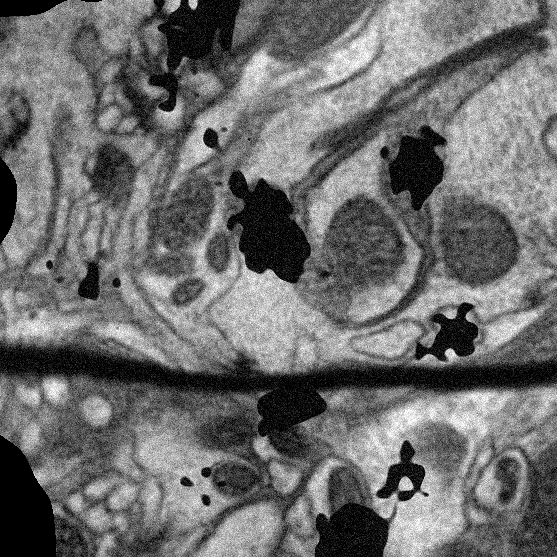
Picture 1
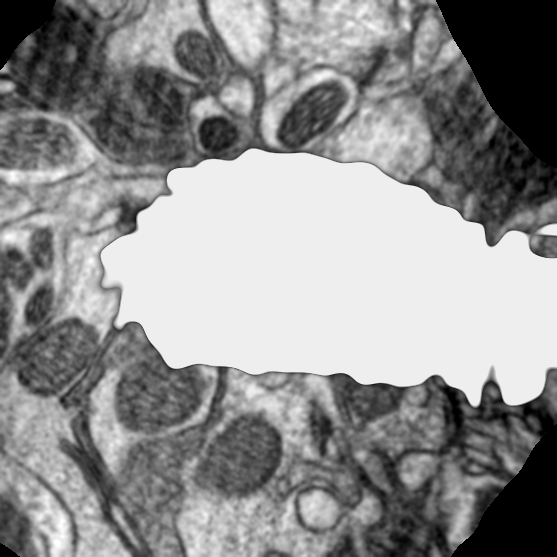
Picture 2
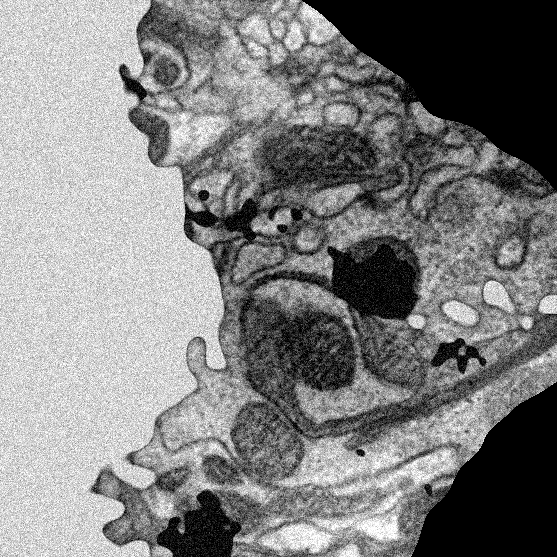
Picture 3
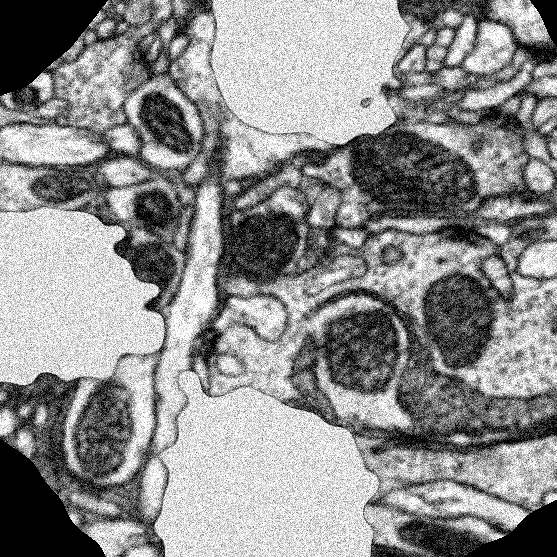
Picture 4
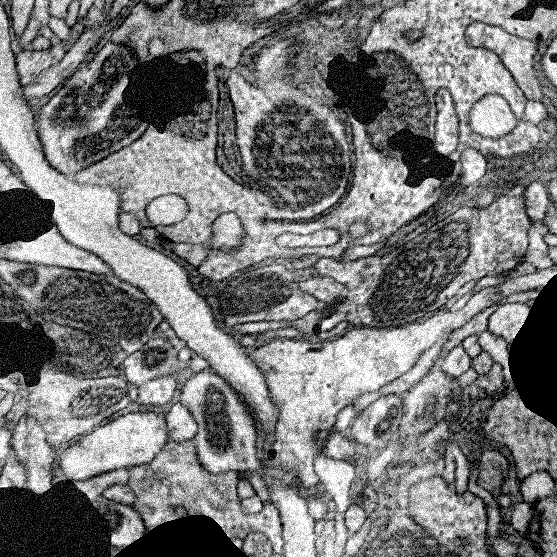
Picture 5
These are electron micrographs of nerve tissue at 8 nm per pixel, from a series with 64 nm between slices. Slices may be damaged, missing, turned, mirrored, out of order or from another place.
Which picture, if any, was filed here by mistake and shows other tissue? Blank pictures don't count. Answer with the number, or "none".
none

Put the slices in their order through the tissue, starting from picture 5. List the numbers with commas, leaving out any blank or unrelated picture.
5, 4, 2, 1, 3

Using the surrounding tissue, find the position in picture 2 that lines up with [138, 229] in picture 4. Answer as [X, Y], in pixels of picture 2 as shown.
[191, 127]

